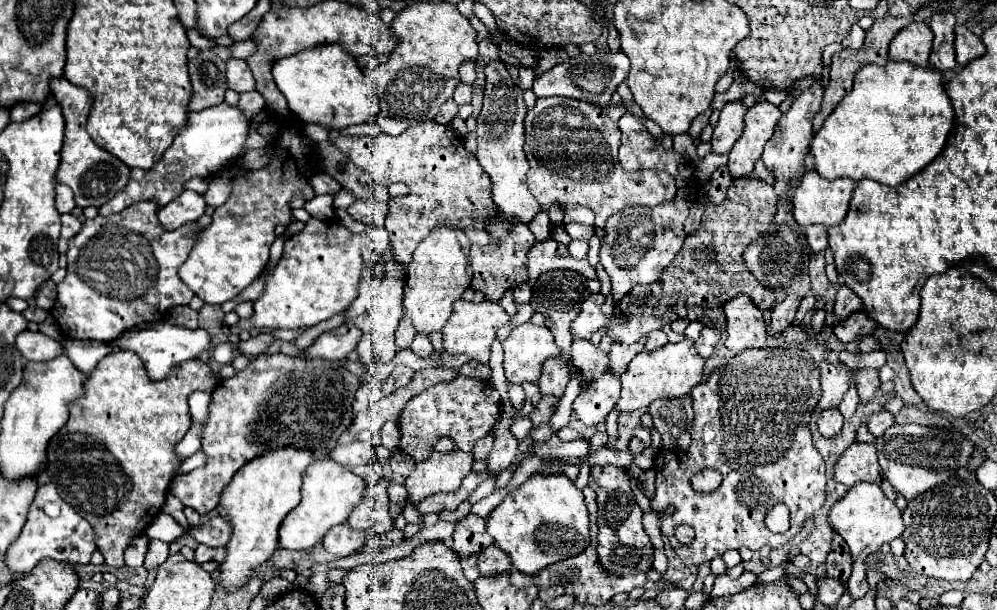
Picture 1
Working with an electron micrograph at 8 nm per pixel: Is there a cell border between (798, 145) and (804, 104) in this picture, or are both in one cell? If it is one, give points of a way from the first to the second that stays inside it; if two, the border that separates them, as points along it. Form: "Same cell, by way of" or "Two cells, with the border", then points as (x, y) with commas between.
Same cell, by way of (795, 124)

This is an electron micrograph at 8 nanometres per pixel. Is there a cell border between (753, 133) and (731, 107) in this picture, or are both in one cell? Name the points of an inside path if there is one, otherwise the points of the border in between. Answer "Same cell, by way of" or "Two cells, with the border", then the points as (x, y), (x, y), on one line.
Two cells, with the border (729, 154), (736, 140), (739, 140), (743, 134), (745, 128), (744, 116), (747, 109)

